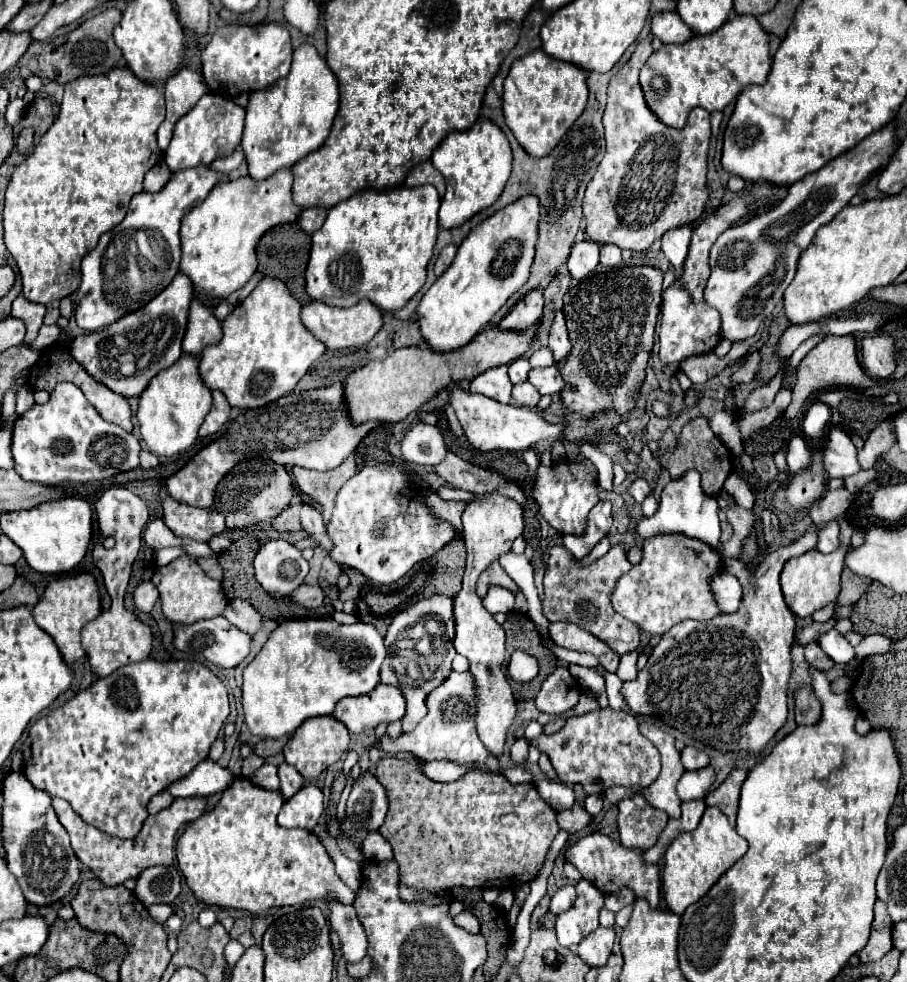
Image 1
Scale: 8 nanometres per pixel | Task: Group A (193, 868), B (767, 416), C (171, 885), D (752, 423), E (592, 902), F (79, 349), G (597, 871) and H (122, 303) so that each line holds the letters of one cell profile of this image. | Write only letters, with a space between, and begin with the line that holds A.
A
B D
C
E
F
G
H

